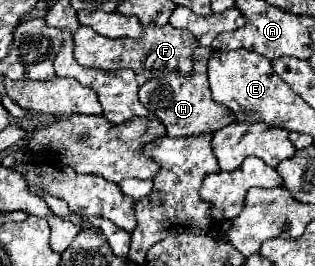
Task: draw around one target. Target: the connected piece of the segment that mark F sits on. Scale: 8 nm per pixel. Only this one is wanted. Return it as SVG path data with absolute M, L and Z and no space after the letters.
M148 24L142 28L144 28L142 42L134 42L130 38L118 38L118 40L106 38L86 26L80 26L74 32L74 42L76 42L74 56L82 66L100 68L100 70L130 68L144 80L162 78L162 74L170 74L170 72L180 72L182 76L192 74L192 54L198 48L198 40L194 38L194 34L190 34L188 30L172 28L170 24L164 26Z

